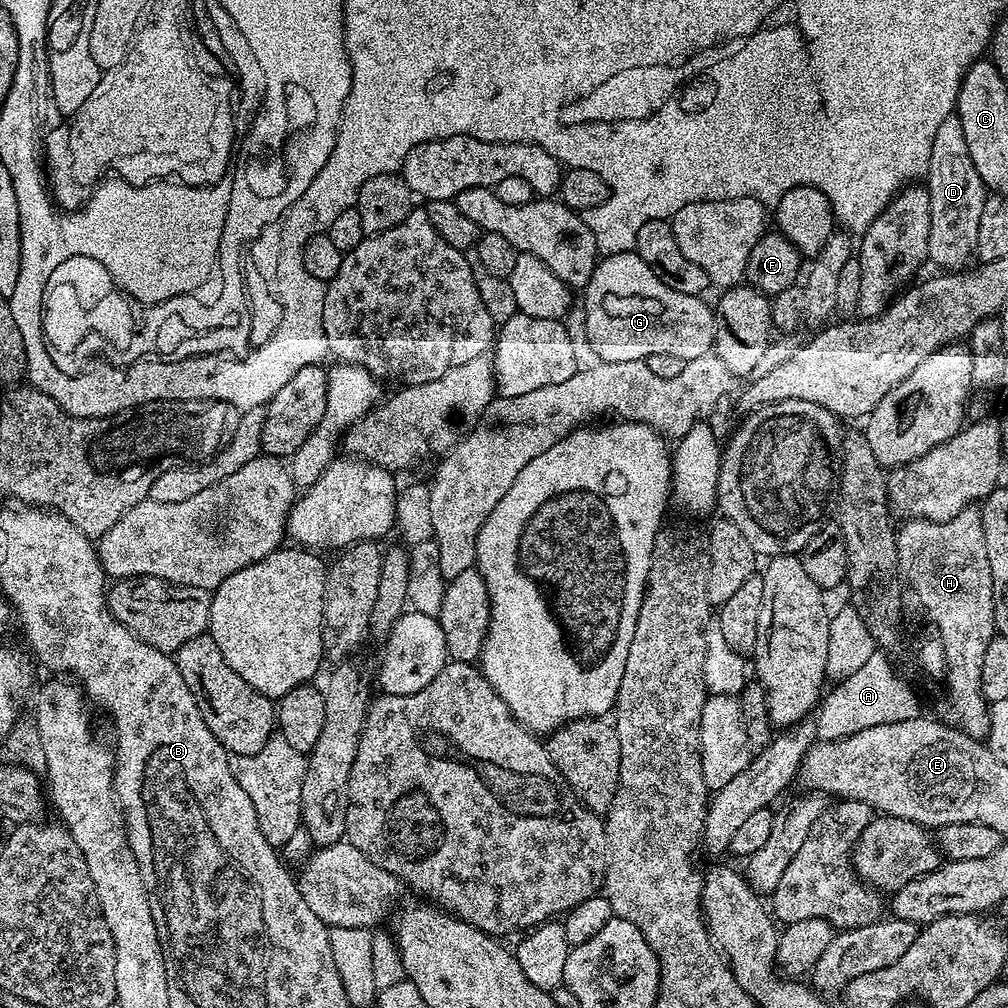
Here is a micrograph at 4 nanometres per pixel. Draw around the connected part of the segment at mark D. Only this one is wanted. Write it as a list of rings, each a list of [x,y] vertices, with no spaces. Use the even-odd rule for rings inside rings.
[[[955,114],[941,122],[932,139],[926,187],[930,194],[928,260],[941,264],[944,270],[963,269],[976,251],[978,221],[982,219],[986,189],[978,170],[974,170],[974,158],[970,158],[966,134],[962,134],[962,122]]]

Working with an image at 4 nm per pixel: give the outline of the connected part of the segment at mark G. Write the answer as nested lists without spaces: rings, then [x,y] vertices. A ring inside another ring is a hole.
[[[635,251],[619,252],[592,272],[584,292],[584,332],[597,361],[634,362],[654,354],[670,354],[686,362],[700,360],[713,351],[716,314],[707,299],[678,294],[642,262]]]

